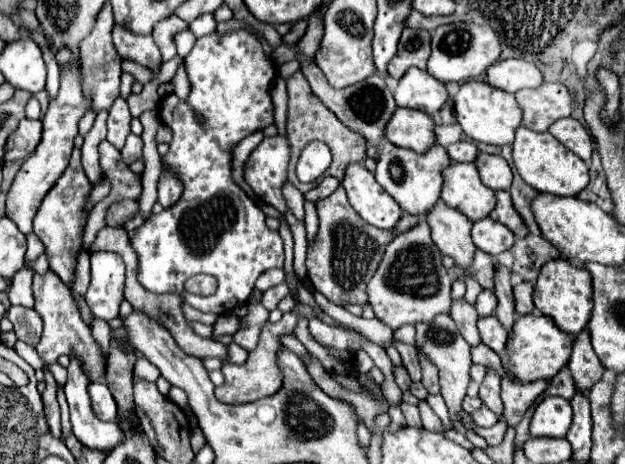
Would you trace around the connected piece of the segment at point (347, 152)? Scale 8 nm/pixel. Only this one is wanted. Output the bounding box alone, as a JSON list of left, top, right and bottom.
[287,72,367,192]

